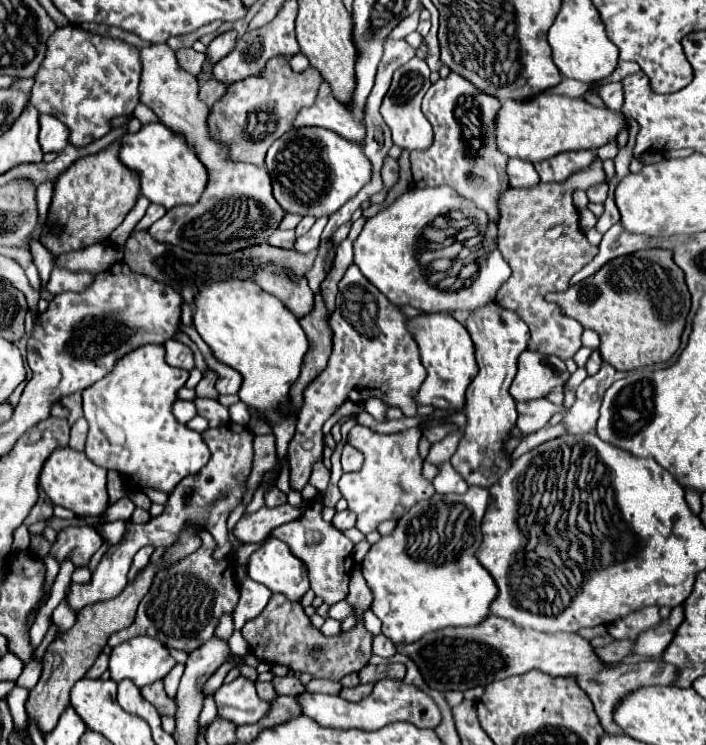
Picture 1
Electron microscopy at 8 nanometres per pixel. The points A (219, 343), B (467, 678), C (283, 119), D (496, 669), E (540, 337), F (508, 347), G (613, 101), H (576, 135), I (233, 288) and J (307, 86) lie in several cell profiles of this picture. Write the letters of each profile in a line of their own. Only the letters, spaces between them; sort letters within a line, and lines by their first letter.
A I
B D
C J
E
F
G
H

